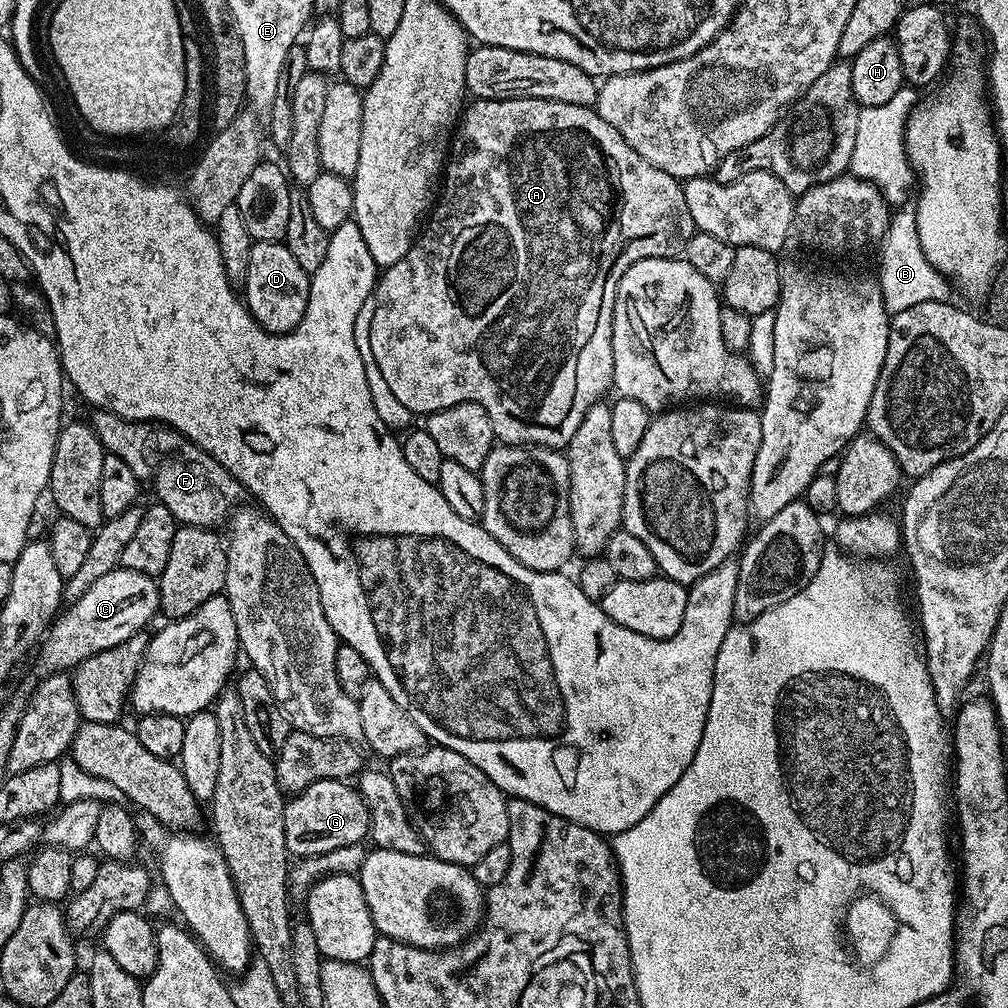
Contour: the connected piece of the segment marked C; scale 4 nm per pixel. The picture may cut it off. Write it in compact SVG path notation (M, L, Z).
M129 568L110 570L82 598L71 601L51 621L36 656L37 677L67 673L102 650L110 650L126 638L141 635L160 612L160 585L146 574Z

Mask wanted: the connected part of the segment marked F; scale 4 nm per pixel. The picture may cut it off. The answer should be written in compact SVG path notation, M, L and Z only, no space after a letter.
M99 410L91 413L90 423L96 432L96 437L102 442L105 453L110 456L122 458L130 470L134 470L137 480L152 487L152 492L157 501L174 514L177 522L184 526L193 528L215 529L216 524L220 524L229 519L241 507L240 499L245 499L246 493L241 484L234 479L229 472L221 466L214 457L206 454L194 442L190 442L188 437L180 432L174 431L163 424L150 424L142 420L127 420L113 412L102 412Z

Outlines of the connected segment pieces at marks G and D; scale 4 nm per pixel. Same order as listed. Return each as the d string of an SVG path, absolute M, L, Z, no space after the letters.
M319 780L295 793L284 805L286 846L293 857L317 856L338 846L359 844L369 835L367 806L355 787L342 780Z
M257 240L250 250L250 264L246 266L242 281L242 299L248 305L248 313L267 332L292 332L306 314L309 283L309 273L304 272L302 266L298 266L294 254L290 254L285 244Z

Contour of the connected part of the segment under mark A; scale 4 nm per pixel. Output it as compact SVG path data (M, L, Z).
M530 97L514 98L513 100L473 99L465 107L450 141L450 155L447 157L446 167L442 173L442 187L439 189L438 199L435 201L426 223L423 225L422 231L413 240L412 249L409 250L408 254L402 257L394 266L383 269L382 275L377 279L374 299L371 301L374 306L374 314L367 317L366 320L370 330L370 338L368 339L370 354L374 354L374 362L378 362L378 370L382 370L382 378L386 378L386 386L390 386L394 398L398 398L398 402L402 402L402 406L406 406L406 410L410 410L414 414L437 412L459 404L477 404L482 406L482 410L486 410L486 414L490 418L490 426L500 444L522 444L537 448L555 448L557 450L567 449L570 438L574 438L574 433L578 430L582 418L586 418L586 410L590 410L590 406L601 403L607 397L604 395L607 394L608 388L610 392L613 387L613 304L616 297L616 287L622 278L622 274L626 274L626 270L630 270L630 266L634 266L634 262L639 260L662 258L663 256L669 258L679 257L688 245L688 239L692 237L693 231L694 225L690 218L690 209L686 207L686 198L684 197L681 181L676 180L670 174L666 174L666 170L658 170L650 162L646 162L646 158L642 158L642 154L638 154L638 150L634 150L634 146L630 146L630 142L626 142L626 138L622 138L622 134L618 134L618 130L614 130L614 126L610 126L610 122L606 122L606 118L602 118L597 114L595 107L570 105L569 102L546 101L542 98Z

